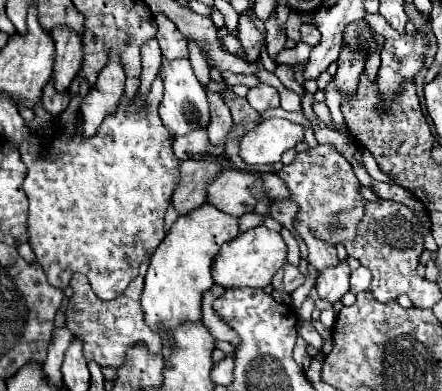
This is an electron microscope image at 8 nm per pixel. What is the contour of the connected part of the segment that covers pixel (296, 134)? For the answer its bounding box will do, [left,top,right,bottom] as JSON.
[239,118,303,166]

